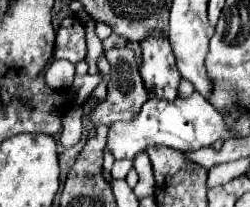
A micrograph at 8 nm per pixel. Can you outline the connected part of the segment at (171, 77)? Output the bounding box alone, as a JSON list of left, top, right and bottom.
[141,33,179,101]

